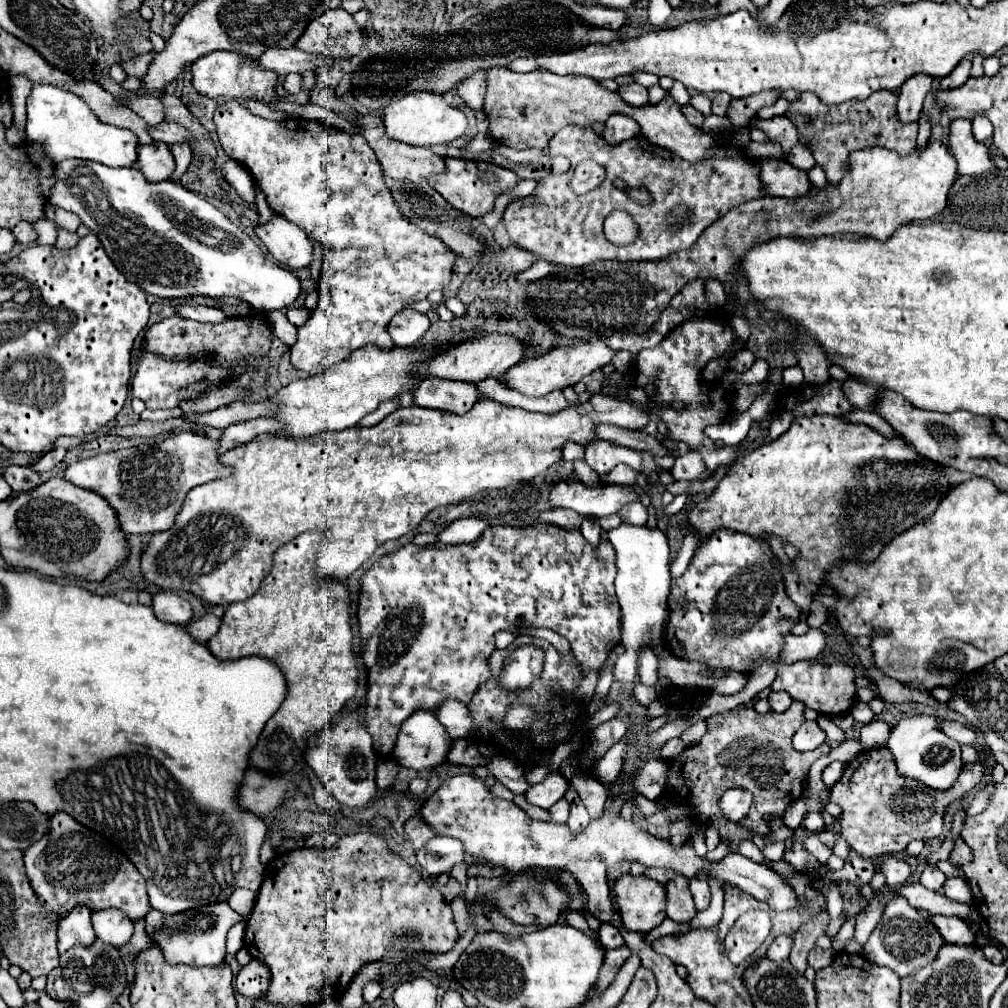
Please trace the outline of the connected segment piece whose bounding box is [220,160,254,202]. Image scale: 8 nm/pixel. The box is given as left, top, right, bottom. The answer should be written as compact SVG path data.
M228 160L222 164L222 174L226 178L226 182L236 188L236 192L246 200L246 202L254 202L254 192L252 192L252 176L250 172L238 164L236 160Z

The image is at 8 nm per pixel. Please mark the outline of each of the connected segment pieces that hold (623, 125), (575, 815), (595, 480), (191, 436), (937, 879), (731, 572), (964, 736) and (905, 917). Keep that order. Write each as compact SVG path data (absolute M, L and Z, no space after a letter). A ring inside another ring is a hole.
M612 114L606 124L604 124L604 138L608 144L616 146L622 140L630 140L634 136L640 134L640 126L636 124L636 120L632 120L630 116L624 114Z
M568 788L568 792L566 792L566 798L570 800L570 804L572 804L572 808L570 808L570 818L568 818L568 826L570 826L570 830L576 834L576 832L582 832L586 826L588 826L588 822L590 822L590 816L588 816L588 810L584 808L584 804L580 802L580 798L578 798L578 794L572 790L572 788Z
M577 461L574 464L574 470L578 474L579 479L589 487L598 487L602 484L599 476L590 468L590 466L580 466L576 465L579 463L584 463L582 461Z
M180 432L152 446L142 444L142 448L104 452L78 460L64 470L64 478L74 486L94 490L104 496L116 510L126 534L154 534L172 528L190 488L232 474L232 468L218 462L218 442L220 440L204 434Z
M930 864L930 866L924 868L922 874L920 874L920 884L922 884L924 888L928 888L928 890L938 892L938 890L944 886L944 882L946 882L946 876L936 868L936 864Z
M720 530L708 536L708 540L696 548L686 572L672 582L668 604L670 620L664 630L664 640L670 640L668 648L672 654L680 656L680 652L686 652L688 660L694 660L698 656L696 640L704 640L704 664L710 668L732 668L738 672L750 672L756 664L774 662L782 650L784 634L800 620L800 608L796 608L784 592L780 566L768 544L742 532Z
M936 718L936 720L938 720L938 728L940 728L946 736L954 738L954 740L960 742L960 744L974 744L976 732L974 732L972 728L962 726L962 724L958 724L958 722L952 722L952 724L948 726L948 720L940 720L940 718Z
M866 884L858 892L864 894L868 900L876 898L876 896L882 896L886 900L884 916L880 918L878 926L874 928L870 940L864 946L864 956L868 954L868 960L872 960L872 964L882 964L886 968L892 968L892 972L896 972L900 978L912 976L912 972L918 972L920 968L932 964L932 960L936 958L944 940L928 918L922 918L918 914L918 910L912 908L902 896L892 896L892 894L888 894L888 890L882 890L880 894L876 894Z

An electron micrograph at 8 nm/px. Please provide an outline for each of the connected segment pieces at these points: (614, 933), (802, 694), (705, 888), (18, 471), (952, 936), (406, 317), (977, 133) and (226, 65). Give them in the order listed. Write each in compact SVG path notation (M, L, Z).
M602 924L602 928L598 930L598 938L602 940L602 944L604 944L604 948L606 948L606 950L626 946L626 942L624 942L624 938L622 938L620 930L612 928L610 924Z
M800 660L794 664L780 664L777 677L770 686L772 691L788 692L794 700L800 700L806 707L817 711L819 714L842 714L850 710L856 702L856 686L854 686L854 668L846 662L822 664Z
M690 880L688 888L692 892L692 900L698 910L706 910L710 904L710 886L708 880Z
M8 466L4 472L4 480L10 484L14 492L30 492L42 484L40 476L32 468L24 466Z
M952 918L948 928L952 928L952 930L948 930L948 938L944 938L946 942L962 942L964 946L974 944L976 934L972 932L972 928L968 926L966 920L962 920L962 918Z
M406 308L390 320L388 334L390 334L394 346L410 348L426 334L428 328L430 328L430 318L426 314Z
M984 116L972 120L972 130L974 130L974 138L978 142L984 142L986 138L988 140L992 138L992 122L988 118L984 118Z
M212 52L208 56L198 58L192 66L192 86L198 94L208 98L252 98L260 102L276 102L276 84L278 74L270 70L258 70L250 66L242 54L236 52Z

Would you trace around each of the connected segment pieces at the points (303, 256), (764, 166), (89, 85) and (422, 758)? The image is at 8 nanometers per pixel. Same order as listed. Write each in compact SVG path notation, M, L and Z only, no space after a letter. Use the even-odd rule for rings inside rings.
M272 216L266 224L256 226L256 236L270 250L270 254L284 266L296 270L310 266L312 260L312 242L306 232L284 220L284 216Z
M760 158L760 180L764 180L770 196L798 198L808 194L810 188L810 180L804 170L798 170L778 158Z
M84 82L84 84L74 84L68 88L70 92L74 92L76 96L80 96L90 108L92 112L96 112L96 116L100 120L104 120L106 124L114 124L120 128L128 128L138 136L140 144L152 144L154 140L148 136L146 132L146 122L134 114L130 108L116 104L114 96L108 94L102 86L98 86L96 82Z
M414 712L400 726L392 756L400 766L422 772L440 762L446 762L452 738L432 712Z

